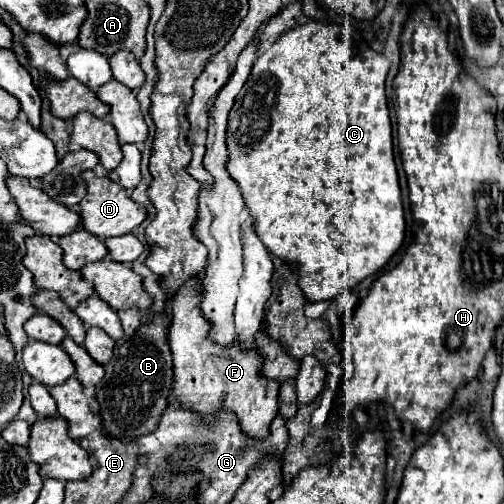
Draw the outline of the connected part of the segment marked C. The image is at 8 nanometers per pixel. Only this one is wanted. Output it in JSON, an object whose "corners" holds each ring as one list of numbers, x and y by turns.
{"corners":[[310,20,308,24,284,32,266,52,258,54,252,72,230,110,228,130,226,130,228,174,240,186,244,204,248,206,248,212,252,216,252,226,256,236,262,240,262,244,268,248,272,256,294,266,294,272,298,274,298,286,308,302,336,300,344,290,352,290,366,276,372,276,378,270,382,270,384,264,392,258,392,254,400,248,404,240,404,210,402,210,396,164,392,156,392,128,390,128,386,94,384,94,384,80,388,68,390,62,380,52,368,48,368,42,362,38,358,28,346,26,342,22,322,24]]}

